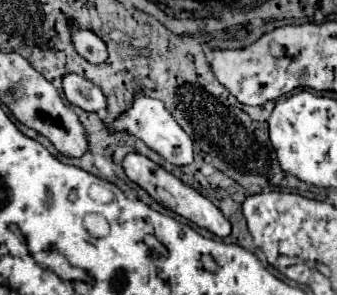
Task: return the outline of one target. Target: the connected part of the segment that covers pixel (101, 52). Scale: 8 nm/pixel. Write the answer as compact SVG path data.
M68 19L68 27L70 27L70 33L72 33L74 49L76 49L86 61L90 61L90 63L104 63L104 61L106 61L106 57L108 57L106 43L104 43L96 33L78 27L72 19Z

